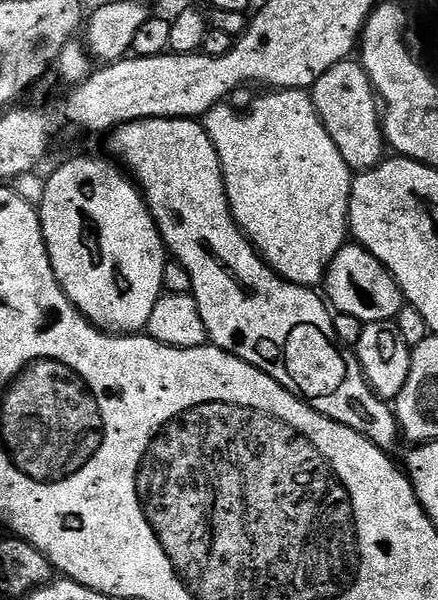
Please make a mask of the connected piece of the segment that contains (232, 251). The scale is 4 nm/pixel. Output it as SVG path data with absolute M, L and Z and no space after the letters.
M142 117L139 121L116 126L111 136L112 156L128 170L145 196L168 256L176 264L187 267L191 275L191 295L199 307L199 315L203 315L203 327L209 333L209 341L271 375L275 383L296 393L323 416L351 427L351 431L359 431L359 435L381 449L392 450L392 445L399 441L396 412L386 398L380 397L369 386L365 372L357 362L356 352L342 345L339 335L335 335L334 314L326 298L310 286L296 285L280 277L234 221L233 212L229 210L229 197L225 194L219 155L204 124L188 117Z

